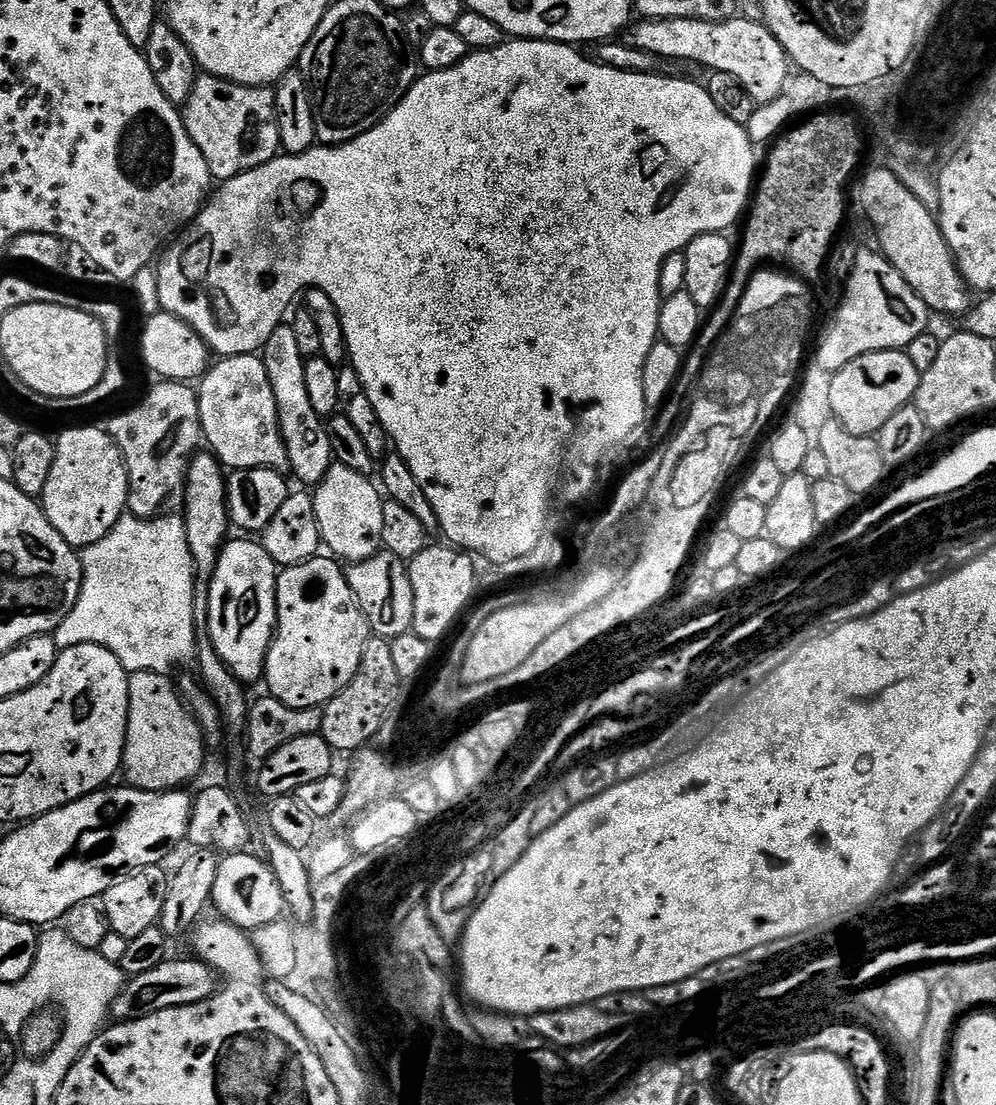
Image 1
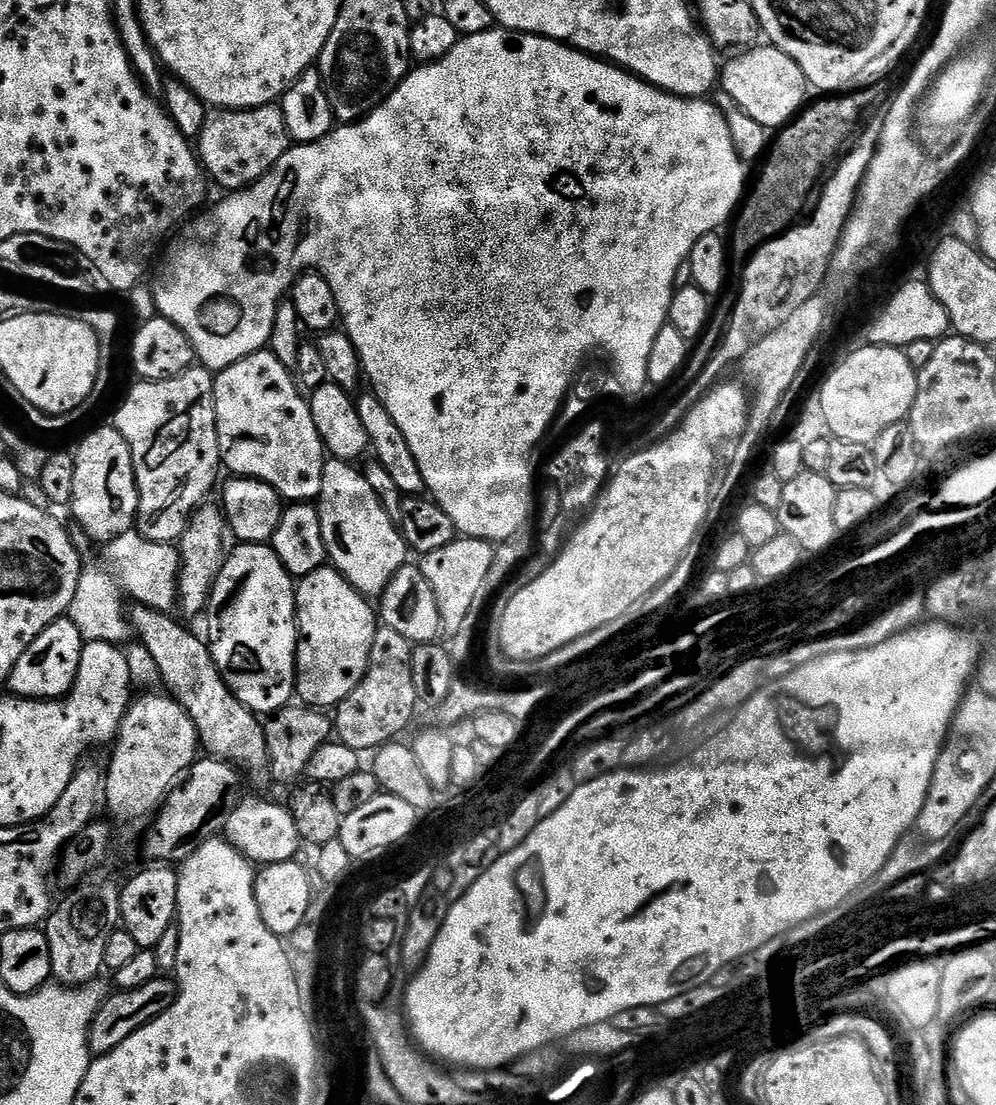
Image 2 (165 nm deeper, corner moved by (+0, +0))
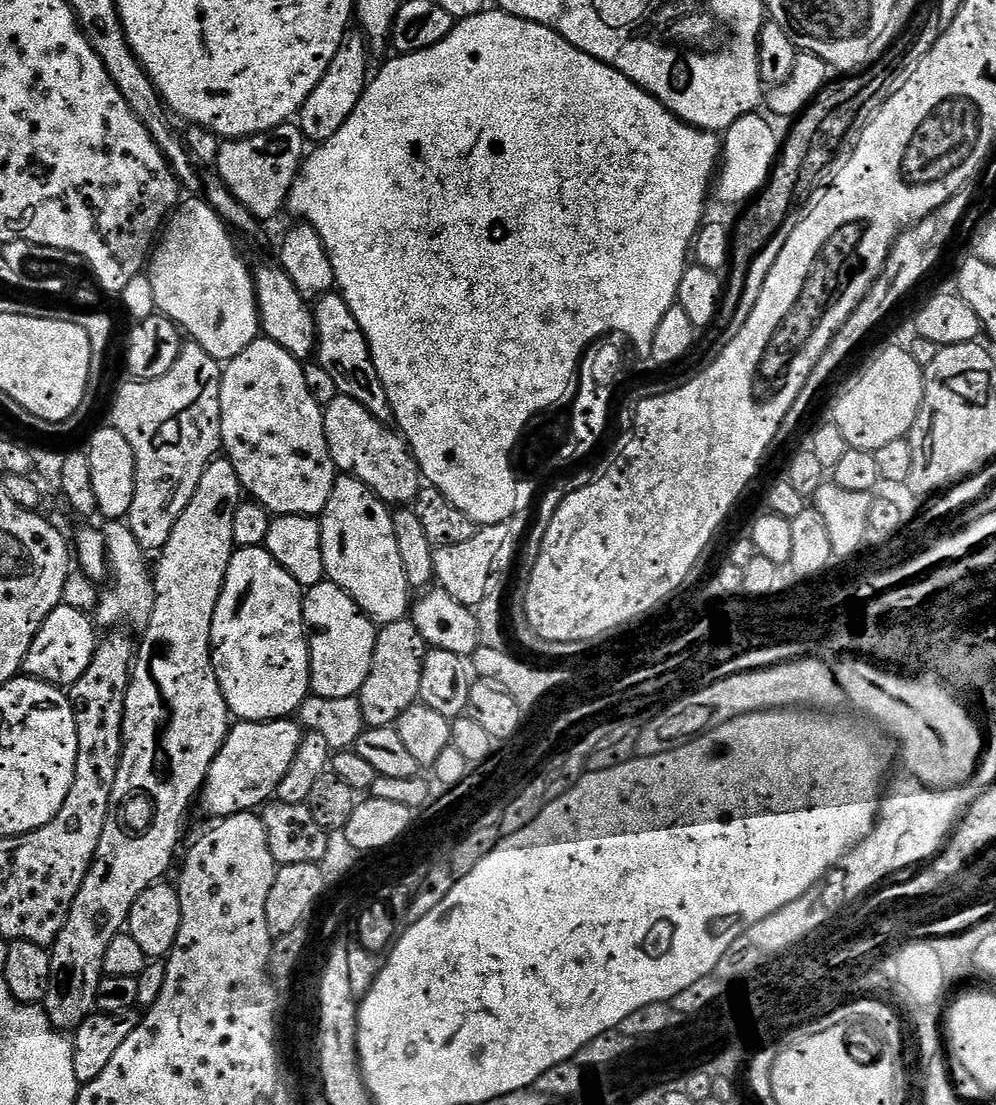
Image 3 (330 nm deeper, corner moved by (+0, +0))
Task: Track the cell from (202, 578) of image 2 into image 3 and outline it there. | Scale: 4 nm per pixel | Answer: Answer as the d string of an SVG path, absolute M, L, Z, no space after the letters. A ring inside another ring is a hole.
M227 458L210 461L202 474L202 482L198 482L198 490L194 490L194 498L190 498L178 522L174 522L170 542L166 542L159 553L160 561L157 564L155 561L154 614L150 614L150 622L143 625L144 637L139 637L132 677L126 690L124 749L114 780L106 826L86 874L86 882L82 882L82 890L78 890L78 898L74 898L66 926L62 926L58 938L50 946L52 977L42 1007L50 1022L62 1033L75 1033L76 1028L97 1011L98 986L106 975L106 949L116 936L125 931L130 910L134 902L138 902L138 894L167 877L164 875L171 870L176 847L180 844L184 815L199 797L200 789L210 774L210 766L214 758L218 758L228 737L230 713L212 661L212 623L222 586L226 582L230 558L237 549L234 514L241 502L238 471Z

